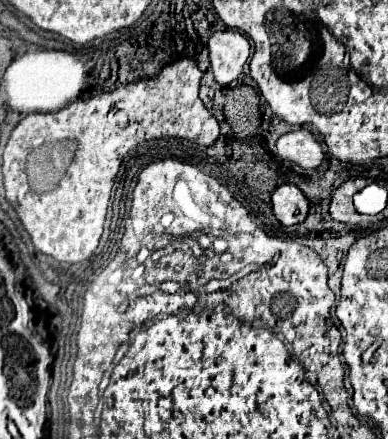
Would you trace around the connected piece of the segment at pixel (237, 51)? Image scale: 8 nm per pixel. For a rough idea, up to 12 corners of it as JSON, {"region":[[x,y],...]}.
{"region":[[238,31],[208,39],[214,79],[228,85],[242,73],[250,43]]}

